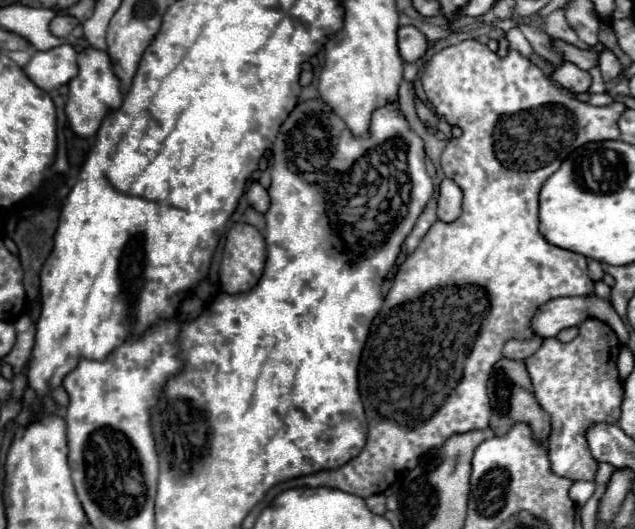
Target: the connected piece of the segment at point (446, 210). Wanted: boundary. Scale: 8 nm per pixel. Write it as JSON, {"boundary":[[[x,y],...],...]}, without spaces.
{"boundary":[[[445,178],[439,188],[439,200],[437,200],[437,216],[443,222],[453,222],[461,214],[461,188],[451,180]]]}

